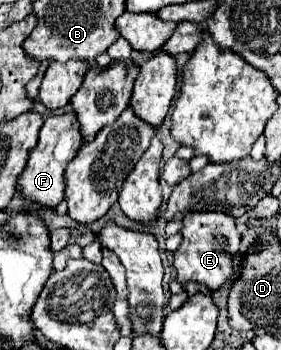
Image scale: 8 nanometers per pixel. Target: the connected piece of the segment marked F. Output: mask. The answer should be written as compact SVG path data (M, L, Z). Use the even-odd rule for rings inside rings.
M74 112L64 116L52 116L40 128L38 144L30 150L26 168L18 178L20 194L28 204L38 204L42 208L56 208L64 200L64 170L68 162L76 156L76 150L82 144L82 136L78 130L78 120Z

